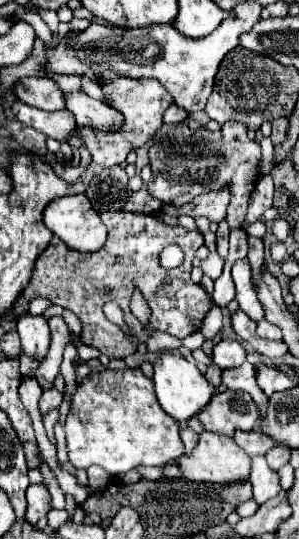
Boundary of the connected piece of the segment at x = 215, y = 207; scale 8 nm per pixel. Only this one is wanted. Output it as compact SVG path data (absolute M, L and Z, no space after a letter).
M220 188L220 190L212 190L206 192L198 198L194 198L190 204L186 206L170 206L164 204L162 210L170 216L180 216L180 214L188 214L188 216L206 216L210 222L220 222L226 218L226 208L230 204L230 190L228 188Z

